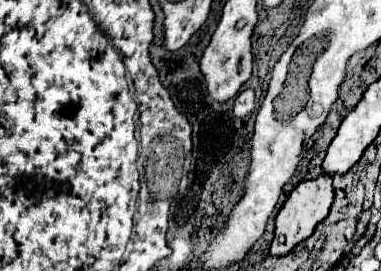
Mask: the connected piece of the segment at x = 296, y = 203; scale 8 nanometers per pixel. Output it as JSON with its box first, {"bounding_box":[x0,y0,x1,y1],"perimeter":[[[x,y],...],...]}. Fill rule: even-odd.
{"bounding_box":[270,175,334,255],"perimeter":[[[320,175],[312,181],[298,183],[276,215],[276,231],[274,231],[270,255],[290,253],[300,241],[308,239],[312,235],[314,227],[328,215],[332,199],[334,199],[334,185],[332,185],[332,177],[328,177],[328,175]]]}

